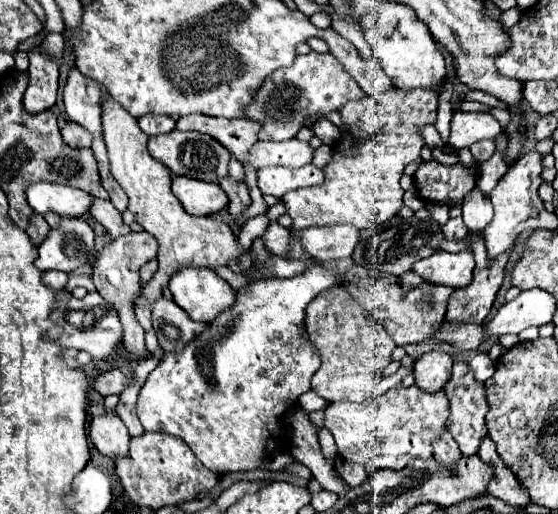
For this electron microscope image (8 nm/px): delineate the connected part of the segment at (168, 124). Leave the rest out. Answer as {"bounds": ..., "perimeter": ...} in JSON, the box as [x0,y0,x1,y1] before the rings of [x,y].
{"bounds":[137,116,175,136],"perimeter":[[[141,116],[137,120],[139,128],[147,134],[147,136],[157,136],[157,134],[167,134],[171,130],[175,130],[175,120],[169,116]]]}

